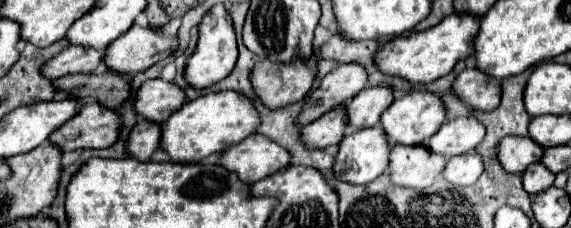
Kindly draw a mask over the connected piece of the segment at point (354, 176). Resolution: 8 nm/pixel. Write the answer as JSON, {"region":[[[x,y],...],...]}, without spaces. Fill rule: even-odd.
{"region":[[[380,126],[360,128],[346,134],[334,160],[334,174],[338,180],[350,184],[366,184],[388,170],[390,142]]]}

